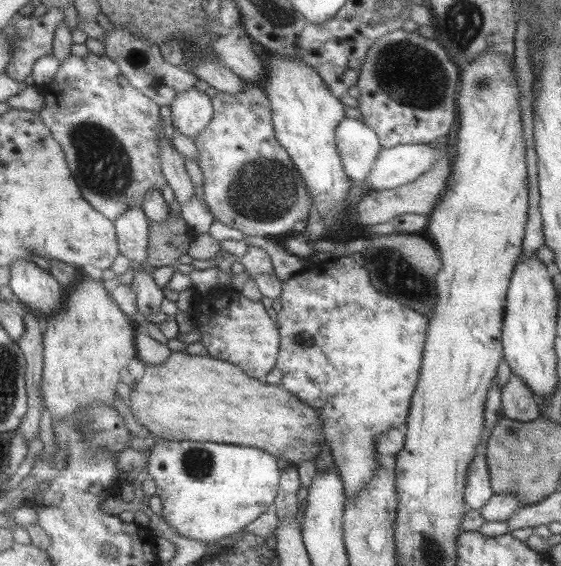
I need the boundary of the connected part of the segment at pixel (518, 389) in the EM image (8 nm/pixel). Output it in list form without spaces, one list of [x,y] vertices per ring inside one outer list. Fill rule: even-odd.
[[[514,373],[502,389],[501,399],[504,414],[509,419],[532,422],[542,413],[534,392]]]

